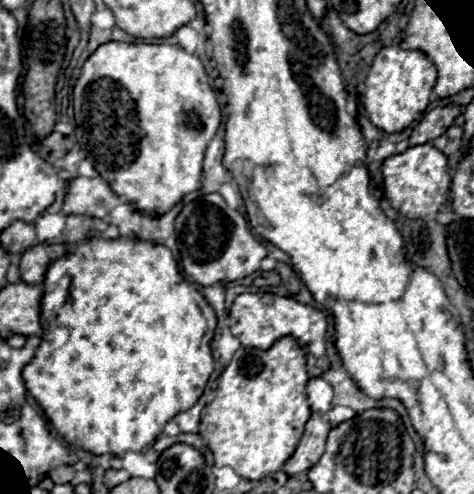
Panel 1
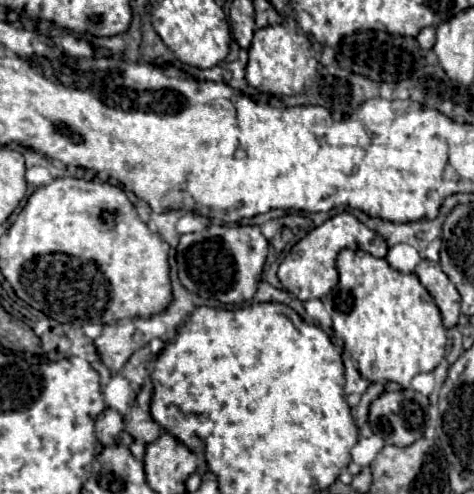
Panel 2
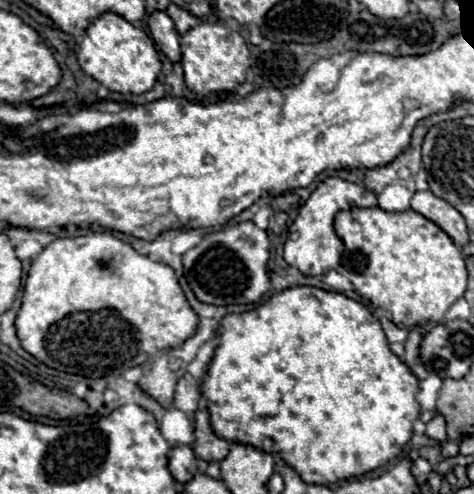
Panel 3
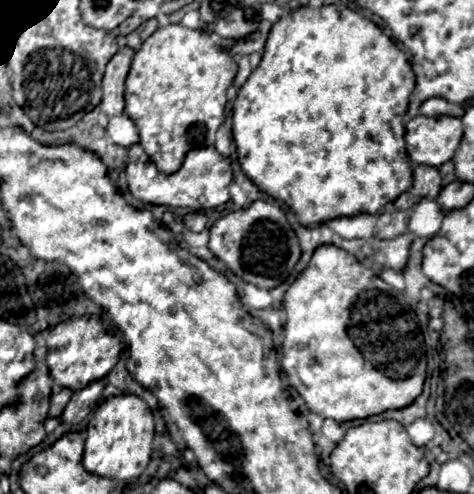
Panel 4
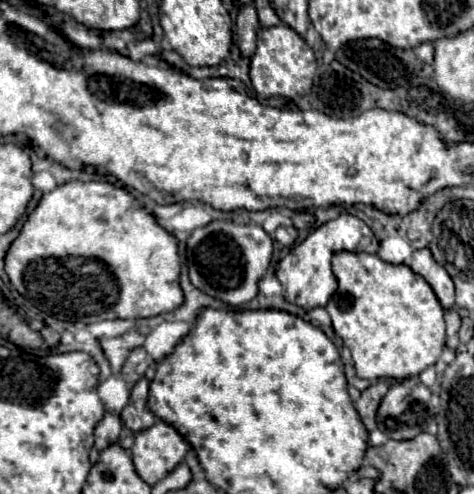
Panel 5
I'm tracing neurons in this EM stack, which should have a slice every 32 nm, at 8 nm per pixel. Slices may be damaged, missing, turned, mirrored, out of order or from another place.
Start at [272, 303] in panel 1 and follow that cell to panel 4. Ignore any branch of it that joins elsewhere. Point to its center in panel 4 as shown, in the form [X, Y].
[202, 180]

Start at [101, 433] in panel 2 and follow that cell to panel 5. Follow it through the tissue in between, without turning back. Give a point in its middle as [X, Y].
[107, 433]

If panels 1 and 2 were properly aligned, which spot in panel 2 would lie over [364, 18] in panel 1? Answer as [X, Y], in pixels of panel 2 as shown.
[116, 15]

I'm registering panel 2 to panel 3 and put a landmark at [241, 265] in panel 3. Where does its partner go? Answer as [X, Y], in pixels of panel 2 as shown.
[235, 265]

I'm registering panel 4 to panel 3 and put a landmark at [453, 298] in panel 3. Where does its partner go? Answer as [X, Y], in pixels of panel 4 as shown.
[185, 32]

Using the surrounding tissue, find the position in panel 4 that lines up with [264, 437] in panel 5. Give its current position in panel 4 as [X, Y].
[347, 85]

